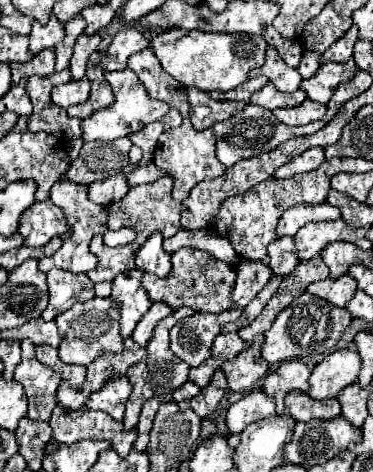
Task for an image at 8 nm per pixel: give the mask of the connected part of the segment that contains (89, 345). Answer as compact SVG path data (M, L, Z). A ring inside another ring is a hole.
M93 297L85 303L75 303L69 311L55 317L59 333L63 337L59 345L59 357L63 363L89 365L97 353L113 351L119 353L123 349L123 339L119 335L119 311L111 299Z

